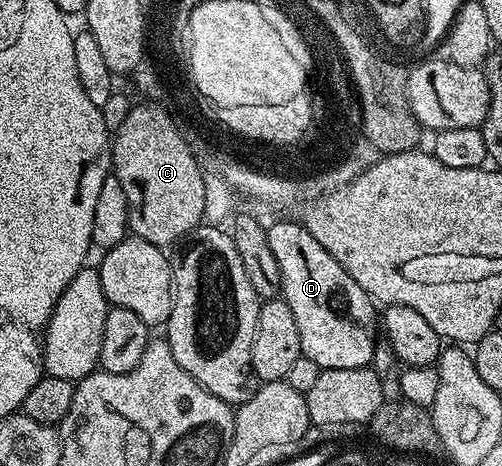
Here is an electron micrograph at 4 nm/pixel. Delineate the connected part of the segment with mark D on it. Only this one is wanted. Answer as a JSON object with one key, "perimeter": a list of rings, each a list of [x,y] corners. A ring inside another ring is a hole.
{"perimeter":[[[280,220],[277,224],[267,225],[270,238],[270,250],[274,250],[274,258],[278,258],[280,271],[280,287],[282,299],[290,306],[294,314],[294,322],[298,322],[298,338],[300,351],[310,362],[318,362],[323,370],[326,368],[367,368],[373,363],[372,355],[378,337],[378,308],[372,297],[338,266],[335,258],[305,230],[303,223],[291,224],[288,220]]]}

